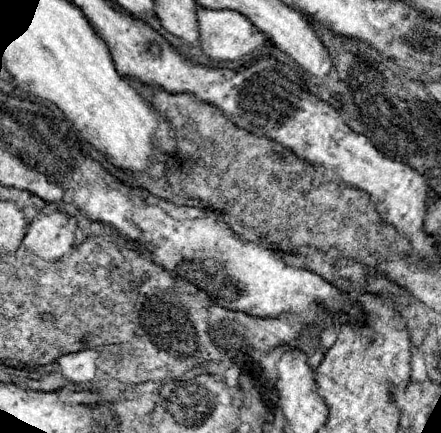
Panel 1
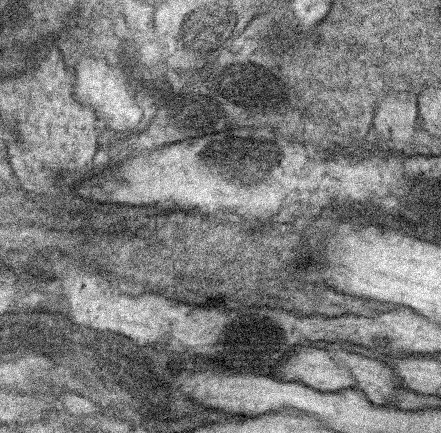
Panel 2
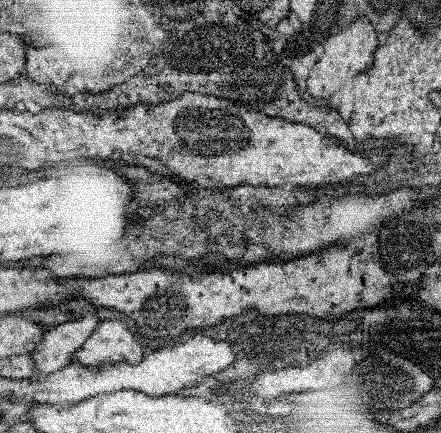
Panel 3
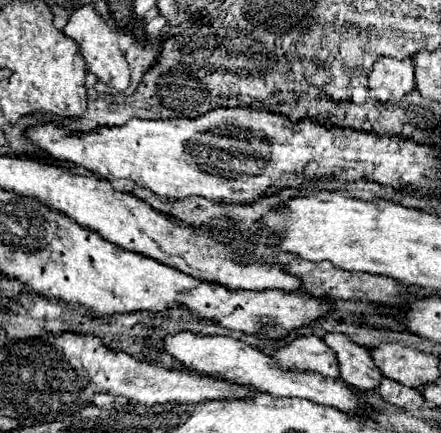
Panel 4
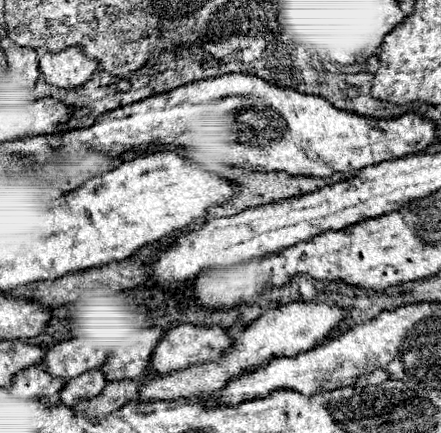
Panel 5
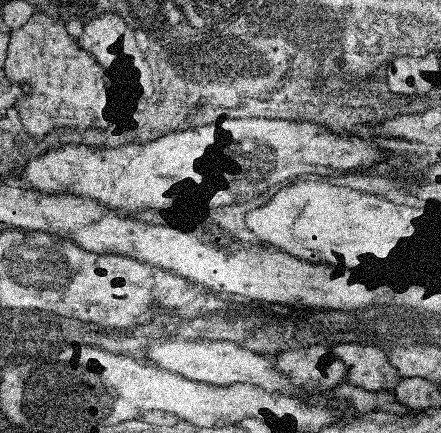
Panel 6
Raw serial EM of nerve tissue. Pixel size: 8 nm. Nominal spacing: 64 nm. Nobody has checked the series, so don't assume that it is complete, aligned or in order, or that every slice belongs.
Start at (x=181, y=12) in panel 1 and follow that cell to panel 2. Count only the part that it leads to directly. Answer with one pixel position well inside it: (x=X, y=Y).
(x=376, y=379)

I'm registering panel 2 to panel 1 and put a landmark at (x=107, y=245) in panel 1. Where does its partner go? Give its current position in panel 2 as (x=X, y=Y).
(x=348, y=143)

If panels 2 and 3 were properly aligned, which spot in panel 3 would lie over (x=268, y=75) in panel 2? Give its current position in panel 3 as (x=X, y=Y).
(x=185, y=39)

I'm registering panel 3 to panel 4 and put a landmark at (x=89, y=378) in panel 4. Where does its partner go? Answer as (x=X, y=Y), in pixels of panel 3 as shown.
(x=330, y=375)

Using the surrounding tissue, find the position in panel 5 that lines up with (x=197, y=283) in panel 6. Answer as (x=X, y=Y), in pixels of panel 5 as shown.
(x=303, y=239)

